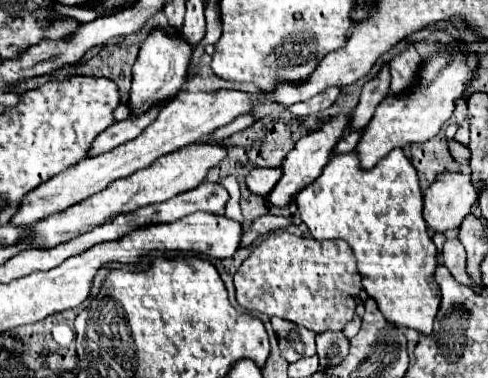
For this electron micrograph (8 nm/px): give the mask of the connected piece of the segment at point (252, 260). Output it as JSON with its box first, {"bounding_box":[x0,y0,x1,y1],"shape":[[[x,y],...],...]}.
{"bounding_box":[234,231,360,333],"shape":[[[276,231],[266,235],[234,273],[236,299],[244,311],[276,315],[314,333],[342,331],[356,315],[360,273],[354,253],[344,241],[316,241]]]}

